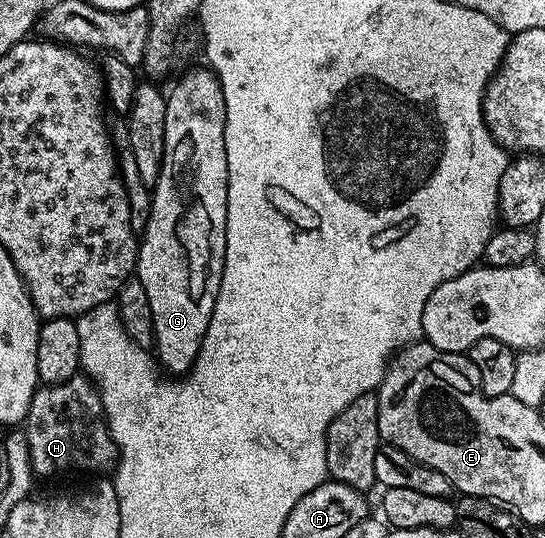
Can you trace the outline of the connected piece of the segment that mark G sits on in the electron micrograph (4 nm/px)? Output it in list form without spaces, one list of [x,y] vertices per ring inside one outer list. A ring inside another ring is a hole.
[[[202,67],[185,73],[173,90],[168,90],[167,123],[163,163],[157,182],[151,187],[149,218],[139,233],[135,279],[147,291],[147,307],[151,307],[153,344],[160,368],[169,375],[189,372],[199,355],[207,323],[215,311],[221,276],[225,266],[227,243],[227,151],[225,150],[225,105],[221,85],[212,69]]]

